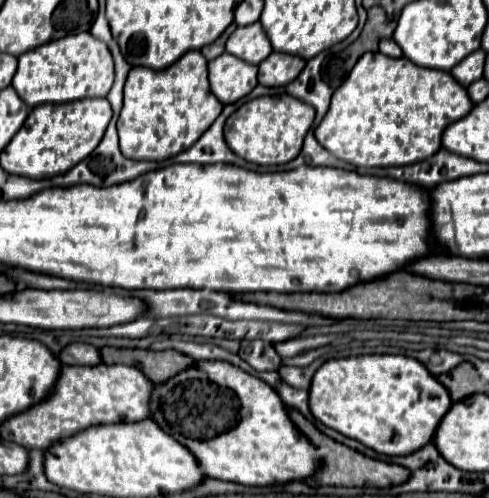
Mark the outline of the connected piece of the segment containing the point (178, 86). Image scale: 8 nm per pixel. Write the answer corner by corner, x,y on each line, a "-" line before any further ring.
187,51
177,63
163,71
133,67
125,83
123,109
117,121
119,145
131,159
163,161
189,149
219,117
223,103
211,93
207,81
207,59
201,51

